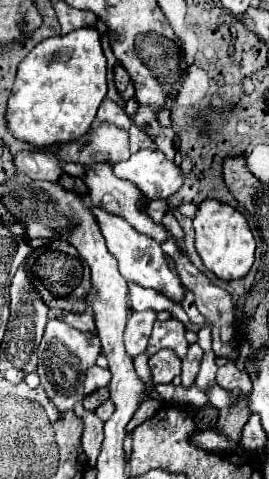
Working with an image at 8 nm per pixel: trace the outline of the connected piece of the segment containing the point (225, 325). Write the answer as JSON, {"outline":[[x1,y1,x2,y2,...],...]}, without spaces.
{"outline":[[169,238,169,242,163,242,161,244,163,248,163,254,169,254,175,264,177,264,177,272,179,272,179,278,183,282,183,286,187,290,191,290,195,294,195,304,199,308,199,312,211,322,211,330,213,330,213,352,215,356,227,356,227,358,235,358,237,356,237,350,233,350,233,340,237,340,237,334,233,330,233,316,235,316,235,302,233,302,233,296,229,292,225,292,223,288,215,286,203,272,199,272,191,260,177,248,175,244,175,238]]}

